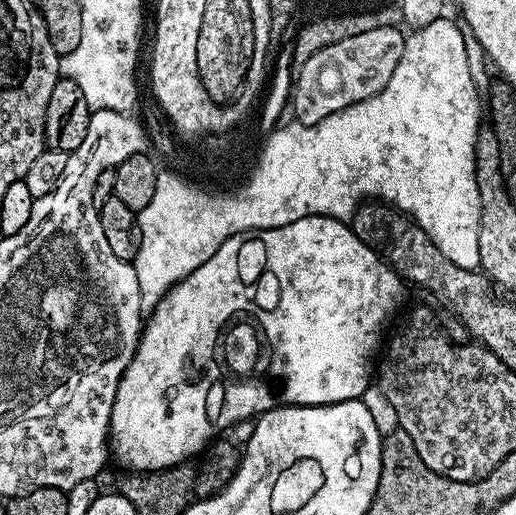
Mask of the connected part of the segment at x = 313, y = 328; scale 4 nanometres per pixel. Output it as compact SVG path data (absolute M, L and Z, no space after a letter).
M326 215L299 217L299 221L291 225L279 225L262 231L244 231L242 235L223 241L215 257L203 261L203 265L199 265L195 273L176 283L148 316L141 339L137 343L135 357L125 370L115 393L115 405L109 422L112 458L118 459L123 466L129 467L125 469L133 473L166 471L169 467L190 462L194 458L192 455L200 456L220 436L217 435L220 431L225 431L244 419L252 420L275 406L325 407L328 403L361 399L375 375L375 360L383 347L381 334L390 330L389 322L392 321L393 314L400 309L404 295L407 295L406 284L401 276L391 269L391 265L370 247L363 245L363 241L359 241L348 222Z

